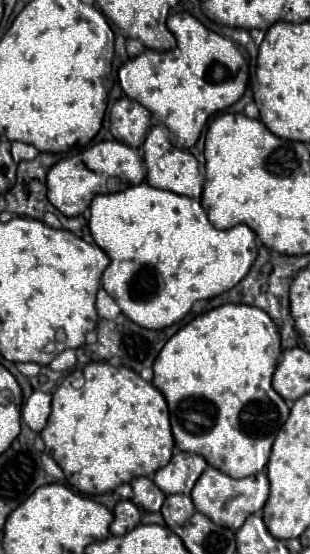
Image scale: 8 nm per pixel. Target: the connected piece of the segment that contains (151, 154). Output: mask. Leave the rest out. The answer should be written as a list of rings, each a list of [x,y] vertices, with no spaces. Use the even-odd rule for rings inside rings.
[[[157,124],[151,128],[140,150],[143,154],[145,168],[147,168],[148,184],[151,184],[153,188],[171,190],[175,194],[193,196],[193,186],[199,182],[199,162],[195,160],[191,152],[179,150],[169,142],[169,130],[163,124]]]

